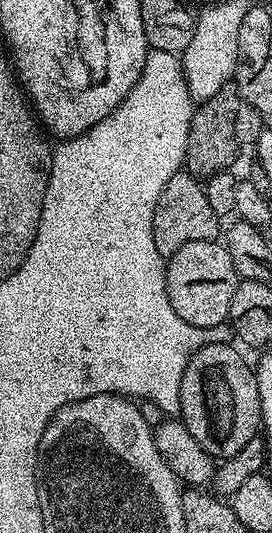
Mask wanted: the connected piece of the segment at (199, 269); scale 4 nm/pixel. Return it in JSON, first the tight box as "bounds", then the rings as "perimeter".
{"bounds":[166,239,240,328],"perimeter":[[[218,239],[205,242],[185,242],[181,250],[166,257],[167,293],[169,302],[189,326],[212,328],[218,324],[227,324],[229,306],[237,290],[240,277],[234,268],[229,250]]]}

